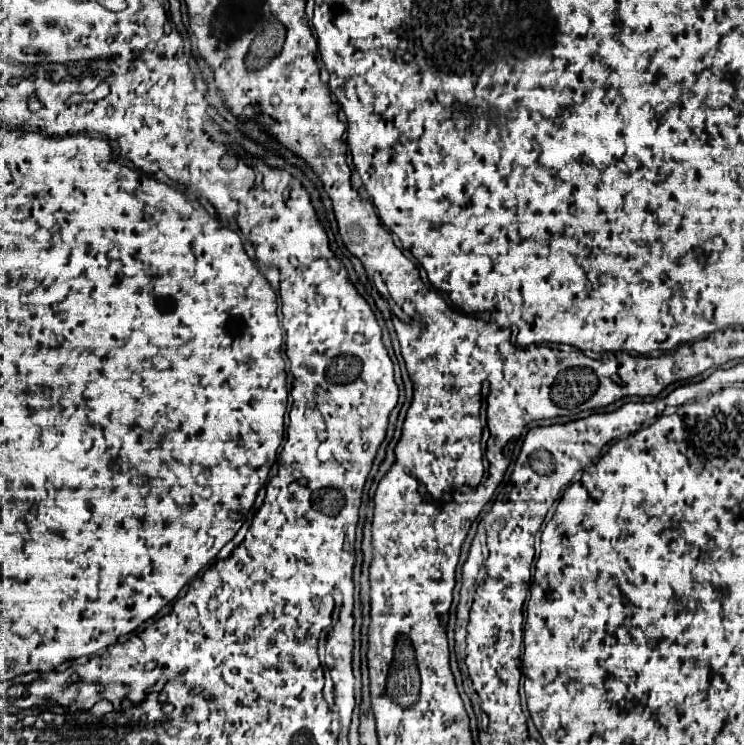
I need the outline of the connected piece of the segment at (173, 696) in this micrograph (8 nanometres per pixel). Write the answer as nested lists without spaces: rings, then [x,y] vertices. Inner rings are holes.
[[[168,681],[163,691],[168,693],[168,702],[174,704],[175,707],[187,709],[191,707],[191,689],[189,687],[181,687],[177,681]]]

